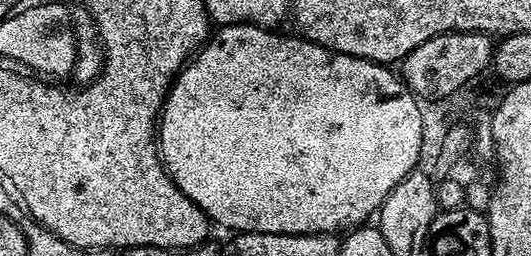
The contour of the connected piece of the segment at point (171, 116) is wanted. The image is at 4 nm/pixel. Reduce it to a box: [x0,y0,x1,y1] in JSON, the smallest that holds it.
[158,26,424,234]

